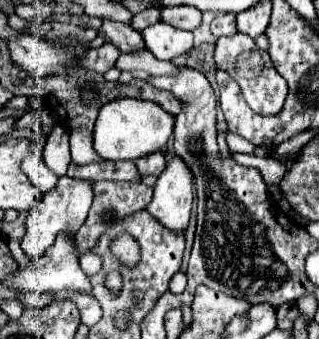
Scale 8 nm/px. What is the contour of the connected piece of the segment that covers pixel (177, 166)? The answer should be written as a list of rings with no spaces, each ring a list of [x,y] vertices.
[[[174,158],[168,162],[166,170],[158,176],[154,186],[152,202],[148,204],[150,216],[160,220],[172,232],[184,232],[190,220],[190,208],[194,200],[194,182],[190,168]]]

